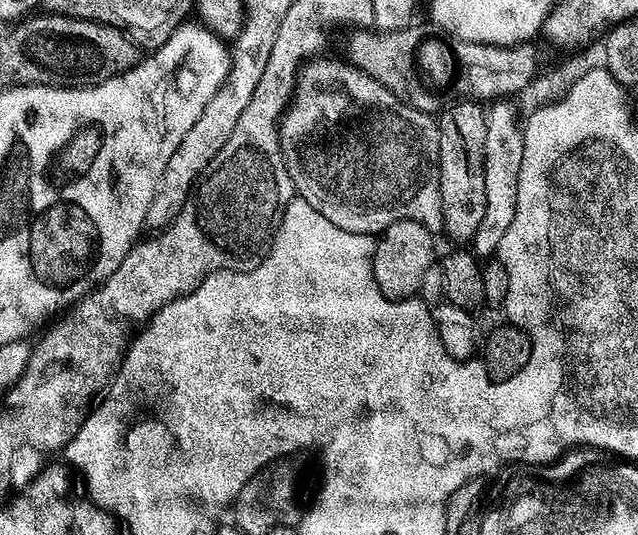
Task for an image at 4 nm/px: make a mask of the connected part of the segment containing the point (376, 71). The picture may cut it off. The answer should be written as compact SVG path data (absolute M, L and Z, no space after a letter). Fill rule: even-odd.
M414 23L408 25L406 29L396 29L395 31L386 29L378 31L373 27L357 27L350 33L353 34L350 35L349 42L345 45L346 55L344 54L348 64L371 75L371 79L375 79L380 85L387 87L387 91L391 91L391 95L395 95L403 103L415 107L415 111L423 111L430 115L442 112L443 104L441 105L440 99L436 97L437 93L430 88L417 70L417 49L420 47L421 41L427 37L427 31L420 23Z

